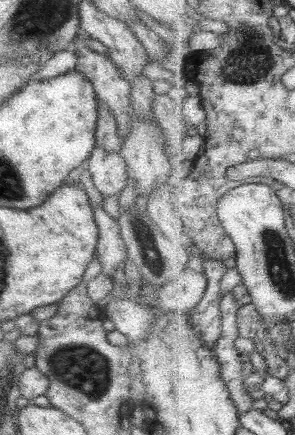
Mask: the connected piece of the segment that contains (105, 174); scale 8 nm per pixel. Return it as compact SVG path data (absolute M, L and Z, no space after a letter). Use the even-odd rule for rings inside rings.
M94 146L87 160L87 173L101 197L118 195L128 181L126 165L118 152Z

